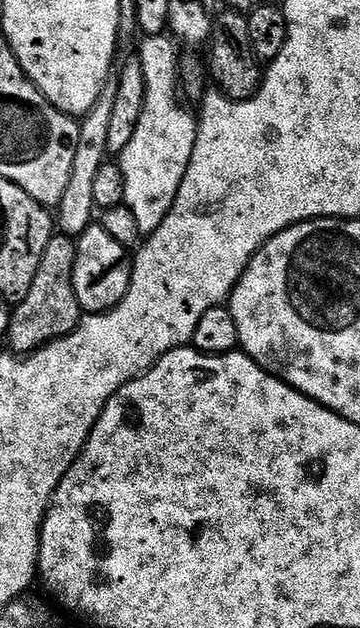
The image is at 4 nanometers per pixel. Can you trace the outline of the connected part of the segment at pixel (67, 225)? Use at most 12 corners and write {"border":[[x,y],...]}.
{"border":[[118,77],[79,122],[77,156],[57,207],[58,233],[96,221],[93,188],[109,158]]}

